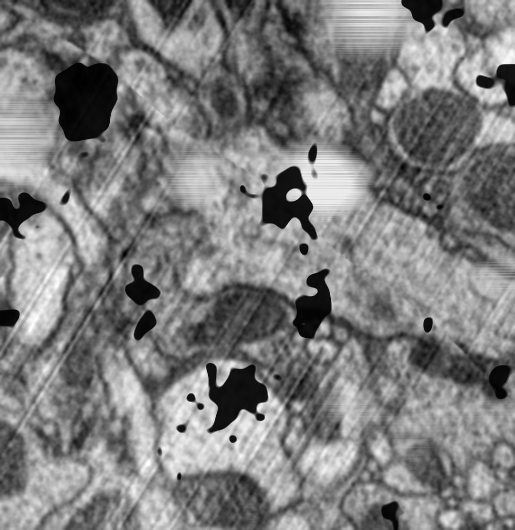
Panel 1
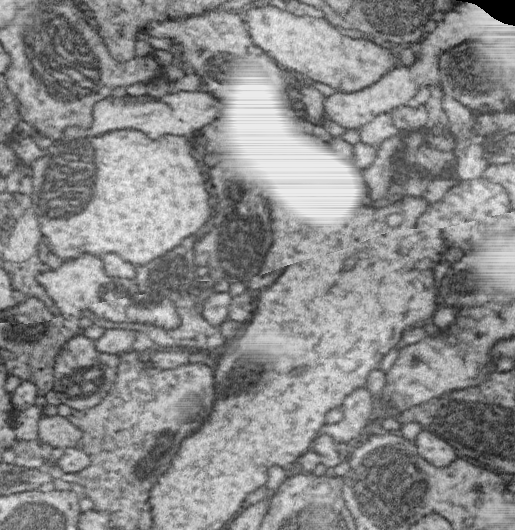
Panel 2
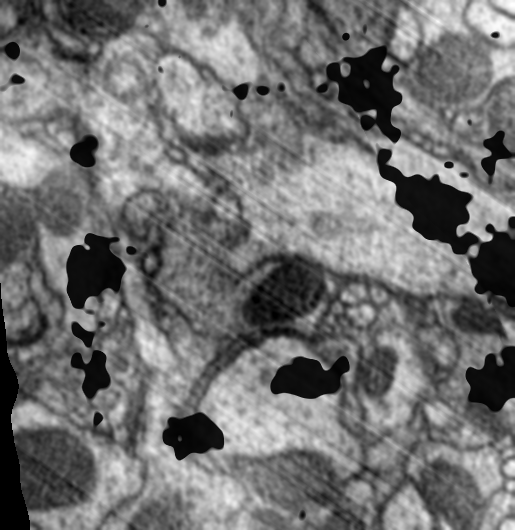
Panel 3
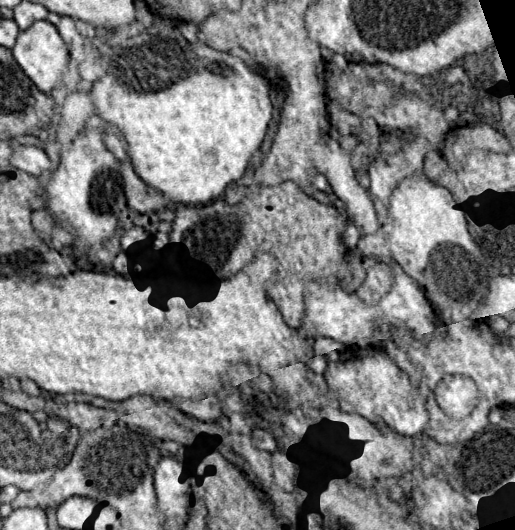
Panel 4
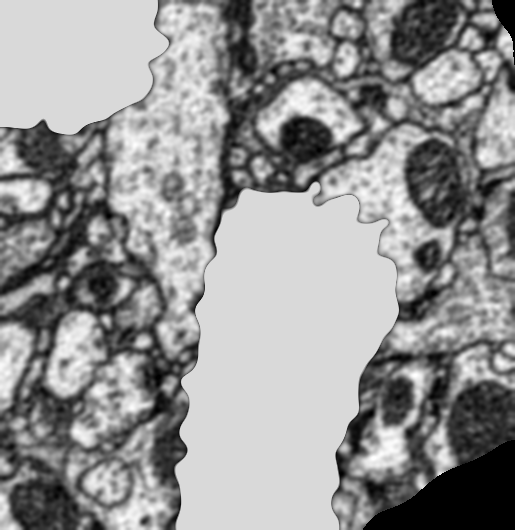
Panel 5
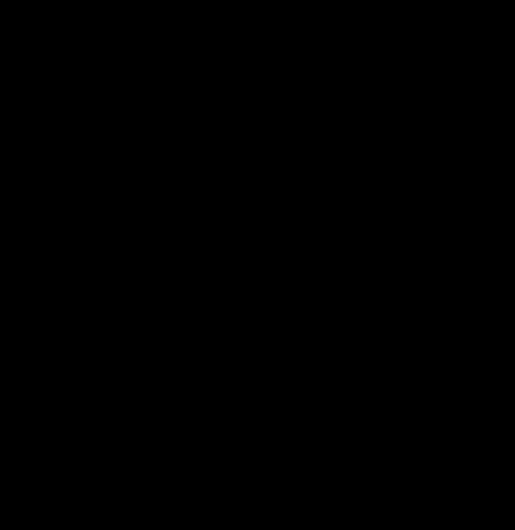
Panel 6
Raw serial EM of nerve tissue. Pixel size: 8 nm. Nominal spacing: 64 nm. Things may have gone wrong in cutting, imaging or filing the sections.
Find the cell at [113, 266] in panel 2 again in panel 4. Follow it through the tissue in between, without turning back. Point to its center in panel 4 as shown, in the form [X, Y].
[114, 142]

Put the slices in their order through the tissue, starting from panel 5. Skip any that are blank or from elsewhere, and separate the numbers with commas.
5, 4, 3, 1, 2

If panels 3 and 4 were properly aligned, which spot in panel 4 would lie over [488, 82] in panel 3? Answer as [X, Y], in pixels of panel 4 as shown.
[78, 460]

